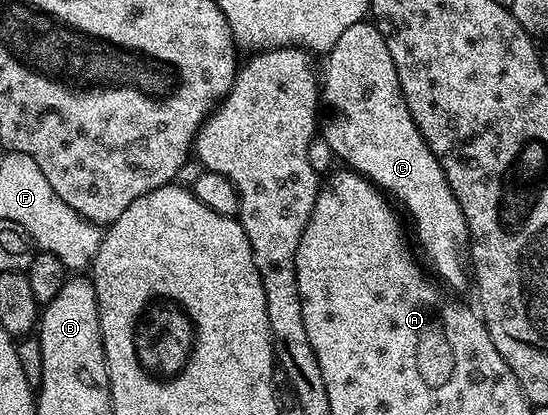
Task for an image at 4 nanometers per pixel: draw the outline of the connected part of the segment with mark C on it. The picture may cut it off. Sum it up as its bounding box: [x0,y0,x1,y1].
[321,20,468,291]

